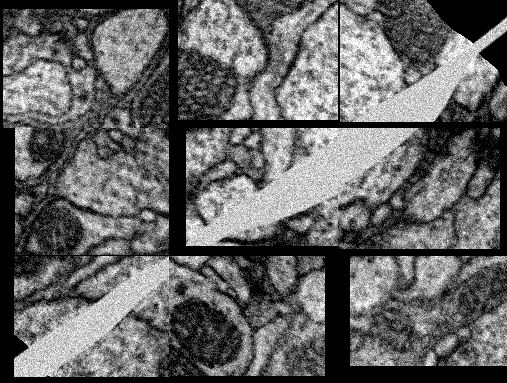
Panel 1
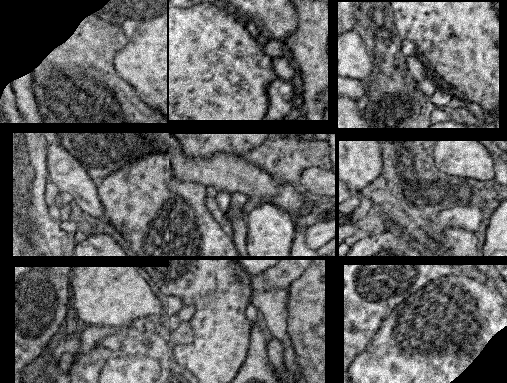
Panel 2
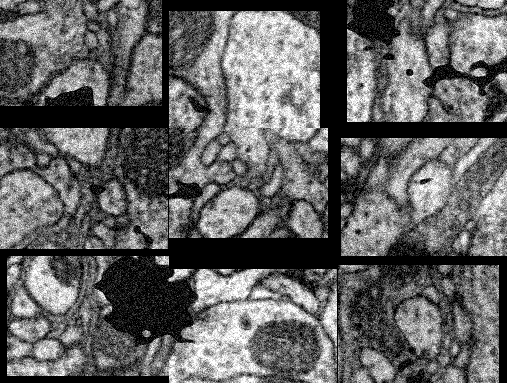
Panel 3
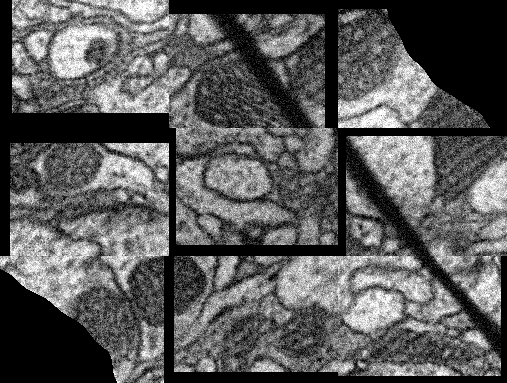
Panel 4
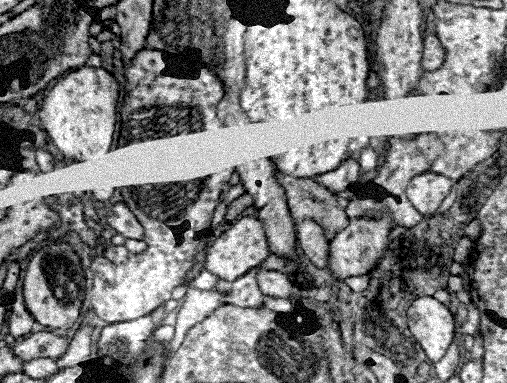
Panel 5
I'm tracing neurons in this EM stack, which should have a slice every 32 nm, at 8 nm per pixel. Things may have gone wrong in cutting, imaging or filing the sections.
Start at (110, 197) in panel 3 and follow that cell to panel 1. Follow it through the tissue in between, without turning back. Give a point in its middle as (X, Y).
(116, 125)

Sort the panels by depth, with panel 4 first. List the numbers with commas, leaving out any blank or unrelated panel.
4, 3, 1, 2, 5

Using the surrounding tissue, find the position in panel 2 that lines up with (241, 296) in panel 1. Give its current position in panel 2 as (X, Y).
(352, 233)

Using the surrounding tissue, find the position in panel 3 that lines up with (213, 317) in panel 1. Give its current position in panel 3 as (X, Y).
(284, 330)

